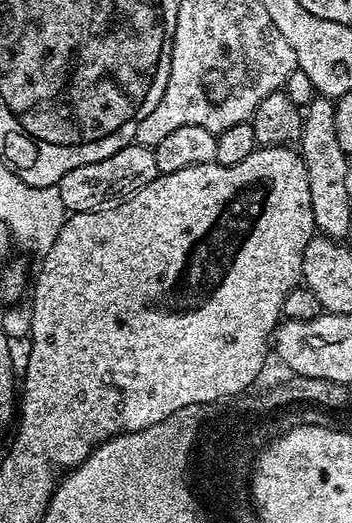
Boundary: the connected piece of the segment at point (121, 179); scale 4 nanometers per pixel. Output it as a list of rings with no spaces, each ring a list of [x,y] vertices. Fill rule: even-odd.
[[[132,141],[127,146],[117,149],[113,157],[105,157],[89,165],[77,165],[77,169],[69,169],[69,173],[61,177],[57,186],[61,193],[61,201],[66,205],[68,212],[97,211],[120,197],[139,191],[145,185],[149,185],[149,181],[153,181],[158,175],[160,174],[154,150]]]

